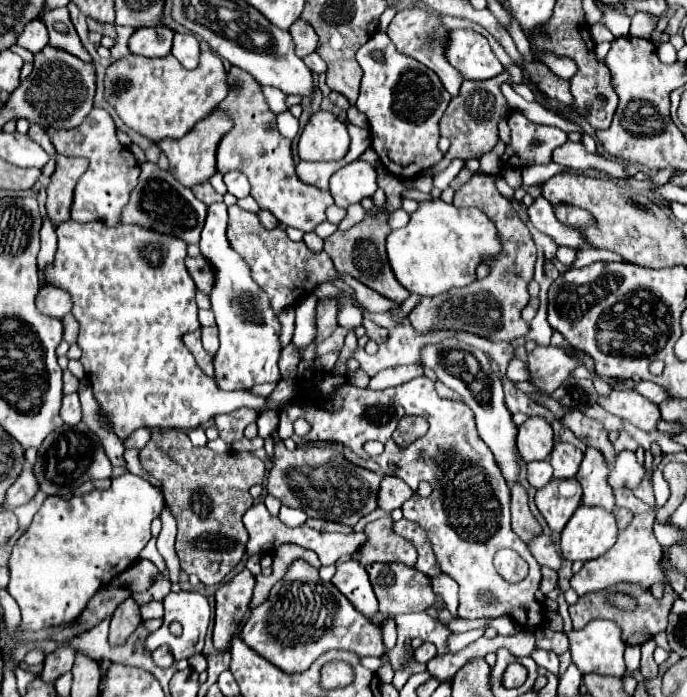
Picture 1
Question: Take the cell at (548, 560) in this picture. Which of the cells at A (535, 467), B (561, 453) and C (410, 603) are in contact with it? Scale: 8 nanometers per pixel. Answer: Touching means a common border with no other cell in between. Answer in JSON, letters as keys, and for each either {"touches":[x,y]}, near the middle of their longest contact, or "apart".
{"A":"apart","B":"apart","C":"apart"}

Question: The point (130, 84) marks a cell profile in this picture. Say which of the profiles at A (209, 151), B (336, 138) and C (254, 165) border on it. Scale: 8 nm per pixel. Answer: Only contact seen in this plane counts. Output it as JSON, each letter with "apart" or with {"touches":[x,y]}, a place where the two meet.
{"A":{"touches":[190,130]},"B":"apart","C":{"touches":[228,90]}}

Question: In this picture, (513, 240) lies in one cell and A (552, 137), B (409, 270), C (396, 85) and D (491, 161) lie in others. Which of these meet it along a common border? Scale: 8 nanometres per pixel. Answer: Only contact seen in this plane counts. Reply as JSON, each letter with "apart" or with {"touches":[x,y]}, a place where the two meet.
{"A":"apart","B":{"touches":[493,224]},"C":"apart","D":{"touches":[487,174]}}

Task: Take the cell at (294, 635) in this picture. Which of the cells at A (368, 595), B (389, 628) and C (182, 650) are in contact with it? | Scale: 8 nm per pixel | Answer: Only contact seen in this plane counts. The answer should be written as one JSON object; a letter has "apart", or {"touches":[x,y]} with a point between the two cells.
{"A":{"touches":[349,600]},"B":{"touches":[383,639]},"C":"apart"}

